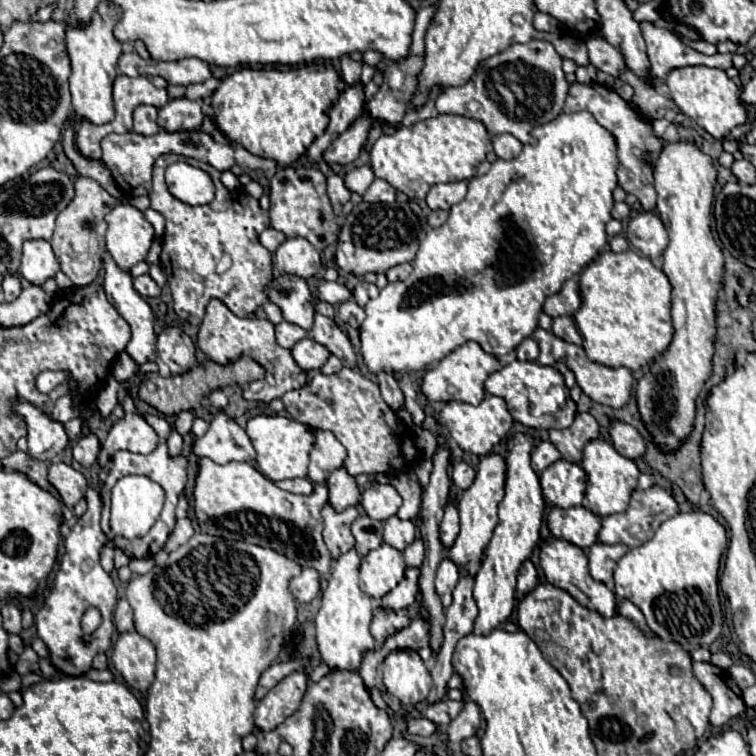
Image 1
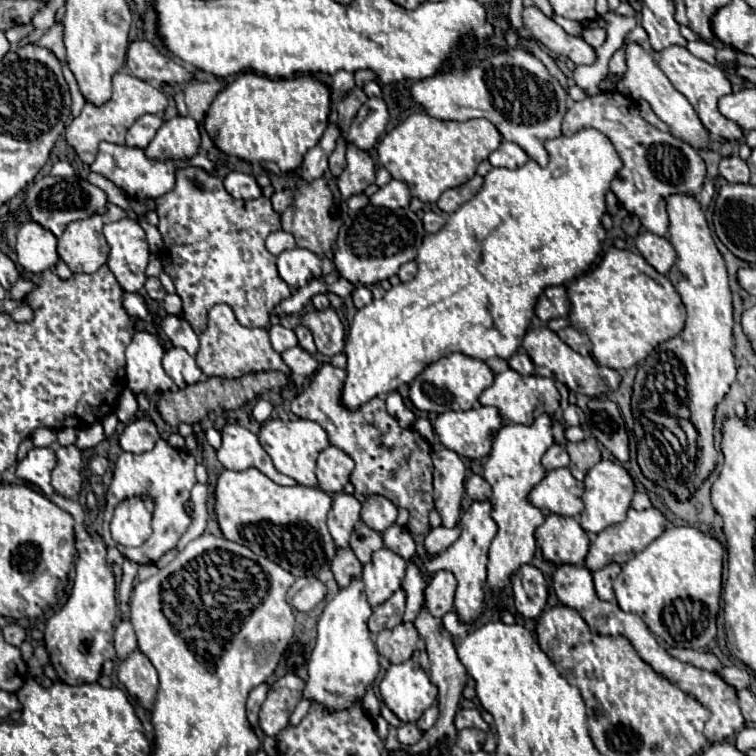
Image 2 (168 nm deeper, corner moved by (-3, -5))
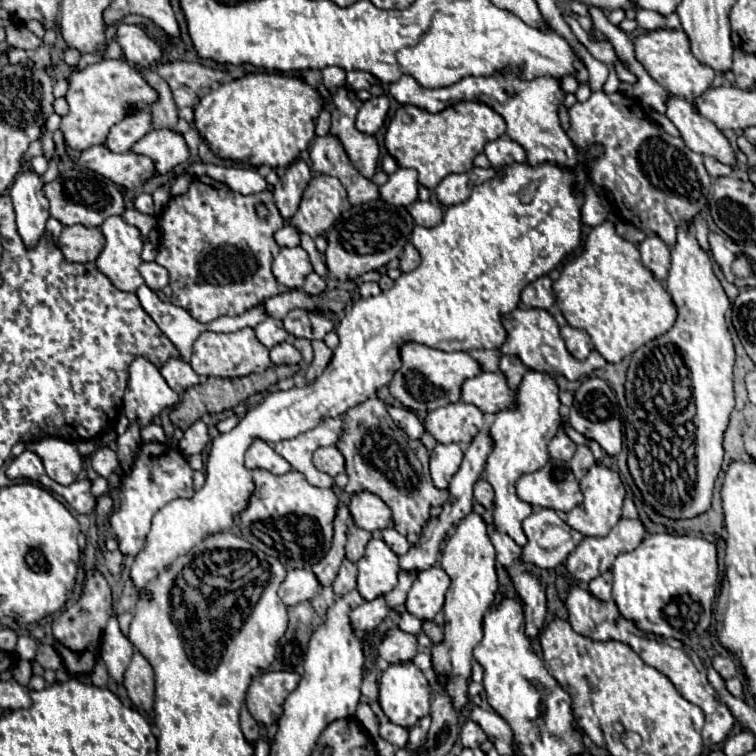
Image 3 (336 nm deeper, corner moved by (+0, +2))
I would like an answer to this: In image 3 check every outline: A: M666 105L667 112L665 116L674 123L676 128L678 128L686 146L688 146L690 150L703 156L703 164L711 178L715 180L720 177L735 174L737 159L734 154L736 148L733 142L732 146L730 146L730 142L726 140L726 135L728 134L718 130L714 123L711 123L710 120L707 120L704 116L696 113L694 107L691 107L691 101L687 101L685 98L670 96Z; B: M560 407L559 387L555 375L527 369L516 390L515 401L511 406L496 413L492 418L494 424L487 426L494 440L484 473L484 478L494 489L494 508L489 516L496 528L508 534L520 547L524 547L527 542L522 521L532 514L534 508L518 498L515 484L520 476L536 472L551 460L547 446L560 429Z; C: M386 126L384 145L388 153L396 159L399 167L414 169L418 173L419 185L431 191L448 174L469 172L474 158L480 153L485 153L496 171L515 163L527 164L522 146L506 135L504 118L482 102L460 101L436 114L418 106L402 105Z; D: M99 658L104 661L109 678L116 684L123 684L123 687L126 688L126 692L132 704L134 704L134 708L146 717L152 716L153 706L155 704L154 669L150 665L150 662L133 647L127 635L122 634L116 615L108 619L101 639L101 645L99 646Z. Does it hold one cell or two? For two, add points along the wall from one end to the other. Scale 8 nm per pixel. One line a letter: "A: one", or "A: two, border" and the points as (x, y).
A: two, border (703, 157), (710, 155), (720, 162), (729, 165), (734, 170)
B: one
C: two, border (504, 134), (489, 141), (484, 146), (484, 152)
D: two, border (134, 648), (129, 664), (123, 673), (123, 683)

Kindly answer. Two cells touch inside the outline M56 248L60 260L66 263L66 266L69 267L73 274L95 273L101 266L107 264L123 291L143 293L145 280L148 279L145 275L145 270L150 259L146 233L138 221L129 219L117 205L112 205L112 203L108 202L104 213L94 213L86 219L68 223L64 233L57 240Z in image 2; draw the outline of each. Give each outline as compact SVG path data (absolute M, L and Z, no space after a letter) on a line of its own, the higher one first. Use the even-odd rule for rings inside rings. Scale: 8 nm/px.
M108 202L104 213L94 213L86 219L68 223L64 233L57 240L56 248L60 260L66 263L66 266L69 267L73 274L90 274L98 271L109 260L110 250L109 244L107 244L107 240L103 236L102 227L123 217L126 217L124 211L117 205Z
M123 217L102 227L109 244L107 266L123 291L143 293L145 270L150 259L146 233L138 221Z

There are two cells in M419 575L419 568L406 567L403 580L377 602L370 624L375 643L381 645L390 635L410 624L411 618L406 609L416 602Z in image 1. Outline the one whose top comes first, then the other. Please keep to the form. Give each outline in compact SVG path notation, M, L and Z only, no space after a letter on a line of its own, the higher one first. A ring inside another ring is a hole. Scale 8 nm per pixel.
M406 567L404 578L396 588L390 590L389 594L383 596L378 605L385 607L387 610L403 610L409 608L416 602L416 594L419 591L419 568Z
M381 605L376 606L370 624L370 632L375 643L382 644L390 635L403 630L410 624L408 610L387 610Z

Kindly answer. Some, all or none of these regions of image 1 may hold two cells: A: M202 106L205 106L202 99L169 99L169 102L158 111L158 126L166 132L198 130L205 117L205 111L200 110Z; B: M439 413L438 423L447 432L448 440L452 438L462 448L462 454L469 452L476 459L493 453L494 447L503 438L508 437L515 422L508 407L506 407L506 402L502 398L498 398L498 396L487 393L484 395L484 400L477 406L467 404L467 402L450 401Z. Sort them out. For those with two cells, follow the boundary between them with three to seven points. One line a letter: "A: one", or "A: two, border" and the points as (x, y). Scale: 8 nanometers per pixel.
A: one
B: one

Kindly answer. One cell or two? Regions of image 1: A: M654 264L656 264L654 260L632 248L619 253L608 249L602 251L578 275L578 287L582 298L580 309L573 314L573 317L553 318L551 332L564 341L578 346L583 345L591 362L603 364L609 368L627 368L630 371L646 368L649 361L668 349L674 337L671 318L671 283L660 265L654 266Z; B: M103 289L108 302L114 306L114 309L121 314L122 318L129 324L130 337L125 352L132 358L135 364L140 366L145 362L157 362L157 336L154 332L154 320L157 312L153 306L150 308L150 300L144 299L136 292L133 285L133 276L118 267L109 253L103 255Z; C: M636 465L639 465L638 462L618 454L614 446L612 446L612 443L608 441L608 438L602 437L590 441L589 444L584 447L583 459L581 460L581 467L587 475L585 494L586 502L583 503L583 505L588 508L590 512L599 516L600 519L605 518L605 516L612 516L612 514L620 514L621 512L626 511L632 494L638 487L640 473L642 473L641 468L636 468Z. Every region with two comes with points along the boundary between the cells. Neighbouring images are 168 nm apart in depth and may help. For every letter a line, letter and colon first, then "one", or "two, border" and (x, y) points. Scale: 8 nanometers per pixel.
A: two, border (573, 317), (572, 319), (582, 338), (583, 344)
B: one
C: one

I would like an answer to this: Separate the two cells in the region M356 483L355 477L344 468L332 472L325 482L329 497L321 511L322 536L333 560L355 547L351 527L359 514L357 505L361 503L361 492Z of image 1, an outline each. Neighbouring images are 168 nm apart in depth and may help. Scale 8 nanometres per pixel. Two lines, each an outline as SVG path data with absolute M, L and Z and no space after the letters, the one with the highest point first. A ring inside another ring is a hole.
M344 468L330 474L325 484L329 491L328 503L334 510L342 512L361 503L361 492L356 483L355 477L350 476Z
M326 503L321 514L323 516L323 539L330 550L331 558L338 559L339 555L355 547L351 527L359 514L357 507L350 507L338 512L330 506L330 503Z

